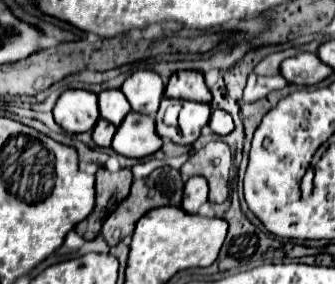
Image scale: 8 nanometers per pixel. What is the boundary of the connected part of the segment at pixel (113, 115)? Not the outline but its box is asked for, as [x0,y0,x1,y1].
[99,90,131,126]

